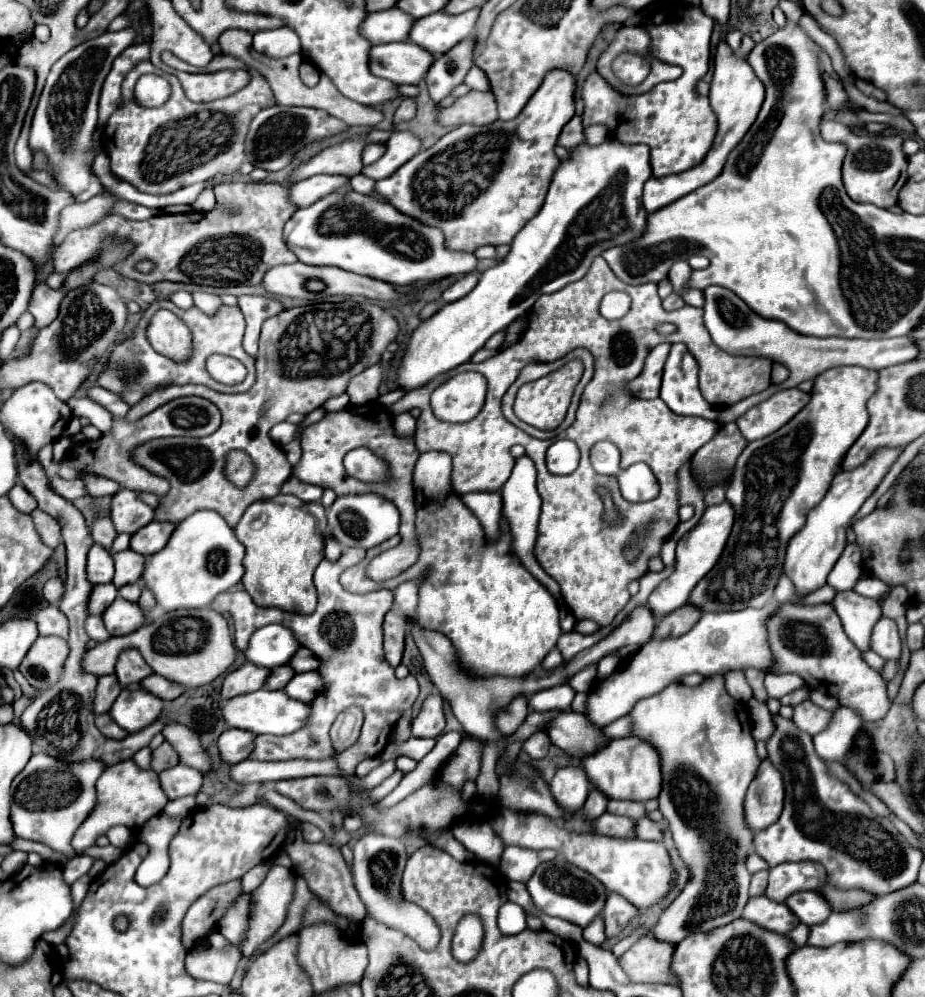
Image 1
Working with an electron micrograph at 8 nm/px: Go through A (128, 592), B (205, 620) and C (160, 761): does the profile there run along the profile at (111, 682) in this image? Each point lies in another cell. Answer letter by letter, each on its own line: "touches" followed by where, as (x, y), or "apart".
A: apart
B: touches (106, 674)
C: apart

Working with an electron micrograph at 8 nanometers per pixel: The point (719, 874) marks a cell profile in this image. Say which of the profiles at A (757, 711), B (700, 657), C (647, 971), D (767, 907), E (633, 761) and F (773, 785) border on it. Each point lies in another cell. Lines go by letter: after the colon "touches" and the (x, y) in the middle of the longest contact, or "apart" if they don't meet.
A: touches (750, 721)
B: touches (652, 695)
C: touches (660, 941)
D: touches (744, 906)
E: touches (659, 756)
F: touches (745, 797)

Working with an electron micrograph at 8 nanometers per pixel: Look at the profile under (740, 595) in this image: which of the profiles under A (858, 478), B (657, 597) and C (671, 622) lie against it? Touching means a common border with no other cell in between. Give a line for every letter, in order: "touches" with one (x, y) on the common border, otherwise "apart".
A: touches (805, 520)
B: touches (723, 549)
C: touches (697, 606)

